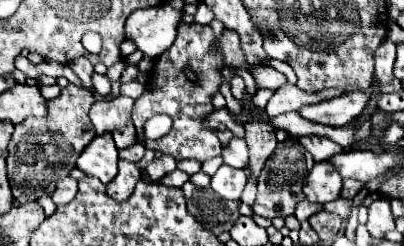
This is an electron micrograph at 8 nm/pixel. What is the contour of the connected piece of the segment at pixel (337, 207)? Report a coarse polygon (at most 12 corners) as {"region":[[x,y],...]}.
{"region":[[341,197],[325,203],[323,209],[347,219],[353,201]]}

